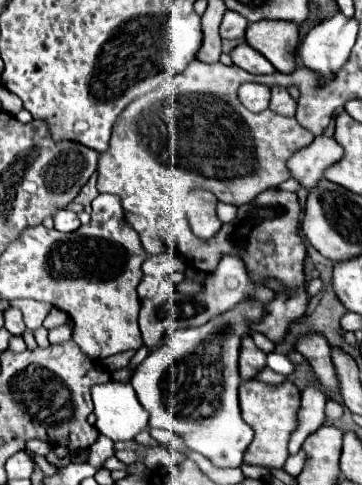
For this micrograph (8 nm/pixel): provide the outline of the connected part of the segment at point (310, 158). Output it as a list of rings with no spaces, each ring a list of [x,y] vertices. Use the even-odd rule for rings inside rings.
[[[316,136],[314,142],[306,148],[300,148],[290,160],[288,170],[292,172],[292,178],[300,180],[304,188],[314,188],[318,180],[324,178],[326,168],[342,160],[344,148],[336,144],[334,136]]]

